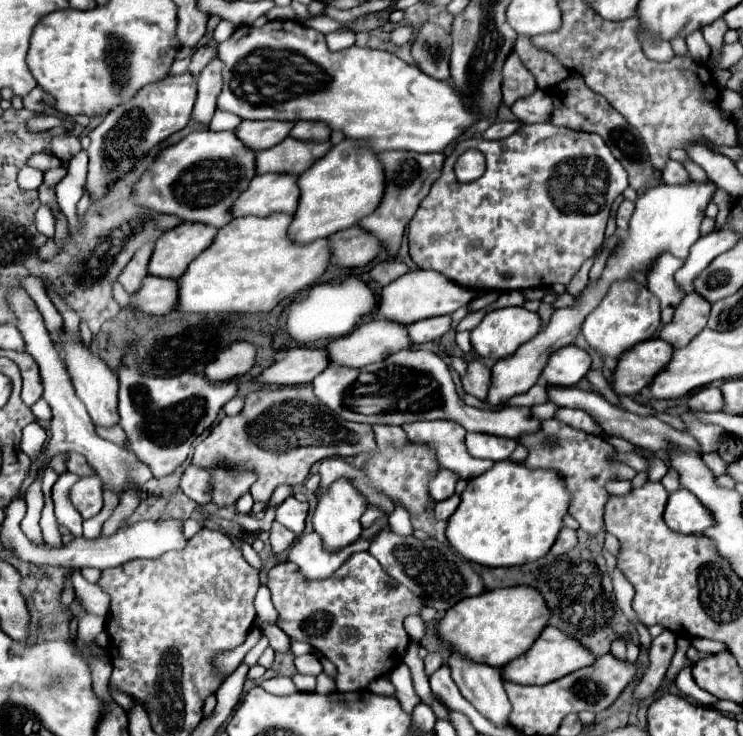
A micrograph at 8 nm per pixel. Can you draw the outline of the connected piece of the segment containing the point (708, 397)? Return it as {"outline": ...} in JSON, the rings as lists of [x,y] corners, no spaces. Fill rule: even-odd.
{"outline":[[[706,386],[702,390],[698,390],[696,394],[692,394],[688,398],[688,406],[692,410],[708,410],[708,412],[716,412],[724,408],[724,396],[722,390],[718,386]]]}

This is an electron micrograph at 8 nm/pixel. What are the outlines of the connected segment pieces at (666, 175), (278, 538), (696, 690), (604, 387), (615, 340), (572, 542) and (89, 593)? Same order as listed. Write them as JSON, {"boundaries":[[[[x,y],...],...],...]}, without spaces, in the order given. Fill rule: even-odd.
{"boundaries":[[[[668,160],[666,162],[666,168],[660,172],[660,176],[662,176],[662,180],[666,184],[678,184],[678,182],[690,180],[688,174],[686,174],[686,170],[682,168],[682,164],[680,162],[674,162],[674,160]]],[[[278,522],[272,524],[270,544],[272,544],[272,552],[274,552],[274,554],[282,554],[288,546],[292,546],[294,540],[296,540],[296,534],[292,534],[292,530],[284,528],[284,526],[278,524]]],[[[684,667],[677,675],[675,684],[680,690],[680,693],[693,701],[702,705],[711,706],[715,704],[718,699],[710,693],[702,690],[694,681],[692,677],[692,668]]],[[[590,369],[587,374],[587,380],[591,385],[599,391],[611,404],[620,406],[618,396],[611,389],[610,384],[604,377],[603,373],[597,369]]],[[[616,280],[602,302],[584,318],[582,334],[586,342],[600,350],[604,356],[618,358],[624,350],[632,348],[638,342],[644,342],[654,336],[654,332],[660,328],[660,302],[658,298],[636,280]]],[[[564,528],[560,534],[558,534],[558,540],[556,540],[556,544],[552,546],[552,554],[566,554],[566,552],[570,552],[574,546],[578,544],[578,540],[576,540],[576,532],[574,530],[570,530],[570,528]]],[[[72,570],[72,584],[76,590],[76,598],[82,598],[84,606],[94,608],[94,614],[102,614],[102,600],[104,600],[104,614],[108,614],[108,608],[110,608],[108,594],[102,592],[96,584],[86,582],[80,570]]]]}

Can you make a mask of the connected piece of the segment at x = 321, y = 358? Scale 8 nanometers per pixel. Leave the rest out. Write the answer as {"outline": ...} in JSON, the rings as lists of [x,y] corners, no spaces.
{"outline":[[[288,348],[280,352],[272,366],[264,368],[256,382],[260,384],[276,384],[276,386],[298,386],[310,384],[316,374],[320,374],[328,366],[328,358],[324,350],[312,348]]]}

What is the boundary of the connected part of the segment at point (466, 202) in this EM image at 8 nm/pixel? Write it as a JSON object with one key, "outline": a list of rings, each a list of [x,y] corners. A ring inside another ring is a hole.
{"outline":[[[544,122],[522,124],[516,134],[504,140],[460,140],[446,158],[440,178],[432,184],[428,196],[420,202],[414,218],[410,220],[410,258],[418,268],[436,270],[470,290],[522,290],[542,284],[568,284],[584,260],[600,248],[612,202],[626,190],[626,186],[626,170],[598,134]],[[468,148],[484,152],[488,168],[482,178],[462,184],[456,180],[452,166]]]}

